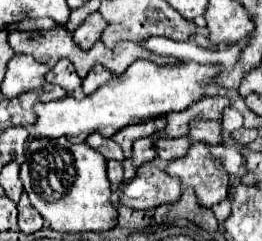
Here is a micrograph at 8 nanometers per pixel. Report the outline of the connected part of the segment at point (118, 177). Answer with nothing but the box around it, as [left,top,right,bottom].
[108,162,124,188]

